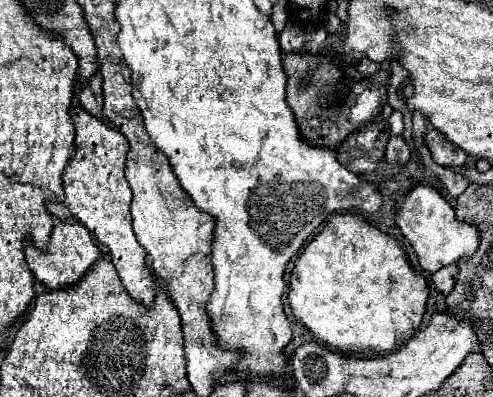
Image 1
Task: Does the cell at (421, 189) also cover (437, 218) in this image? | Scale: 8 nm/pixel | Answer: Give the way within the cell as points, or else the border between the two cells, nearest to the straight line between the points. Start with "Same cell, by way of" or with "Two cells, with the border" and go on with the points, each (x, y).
Same cell, by way of (438, 212)

